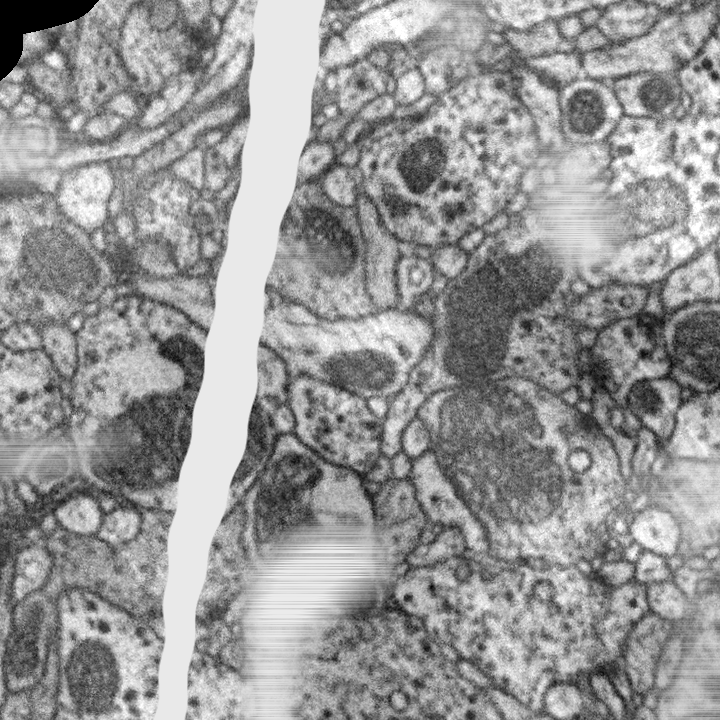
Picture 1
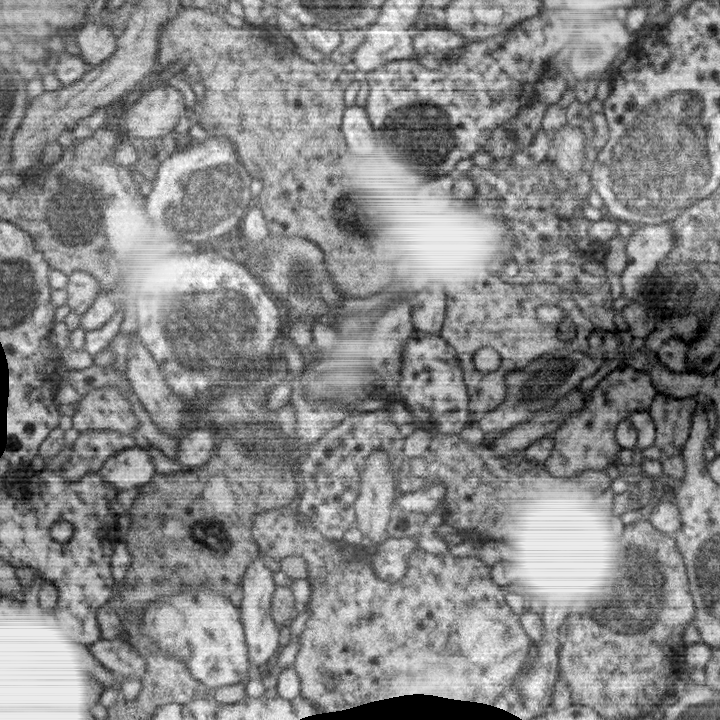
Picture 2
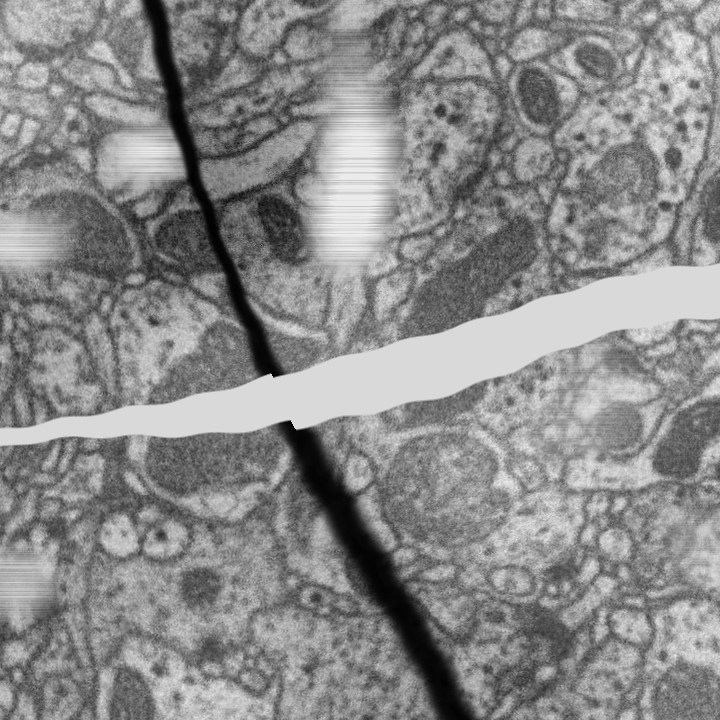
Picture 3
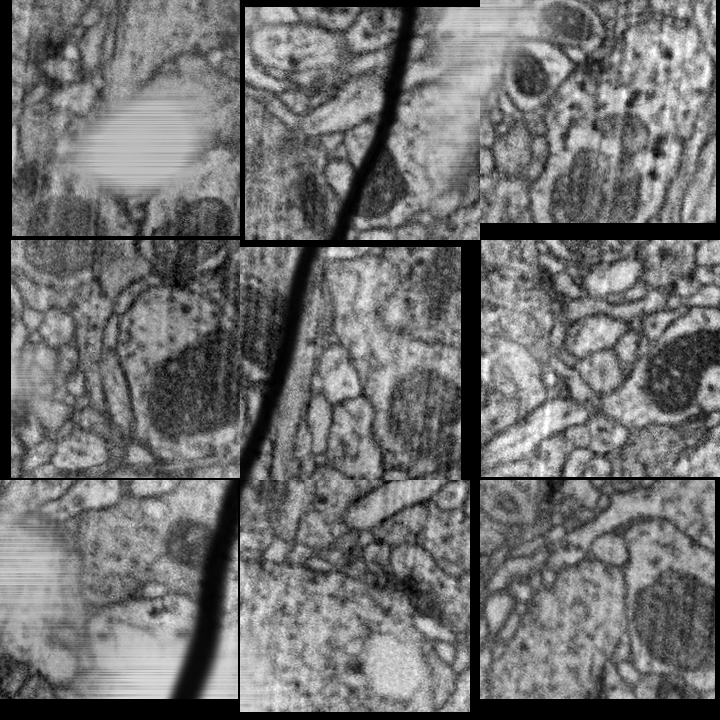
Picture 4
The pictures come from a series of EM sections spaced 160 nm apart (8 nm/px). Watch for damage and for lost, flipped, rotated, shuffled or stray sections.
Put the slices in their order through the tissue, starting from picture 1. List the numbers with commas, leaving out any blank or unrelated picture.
1, 3, 4, 2

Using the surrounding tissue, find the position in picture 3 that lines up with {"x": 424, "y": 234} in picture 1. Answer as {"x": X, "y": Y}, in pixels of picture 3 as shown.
{"x": 397, "y": 224}

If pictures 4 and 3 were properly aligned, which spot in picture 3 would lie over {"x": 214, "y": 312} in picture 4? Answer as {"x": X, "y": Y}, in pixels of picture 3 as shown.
{"x": 209, "y": 313}

